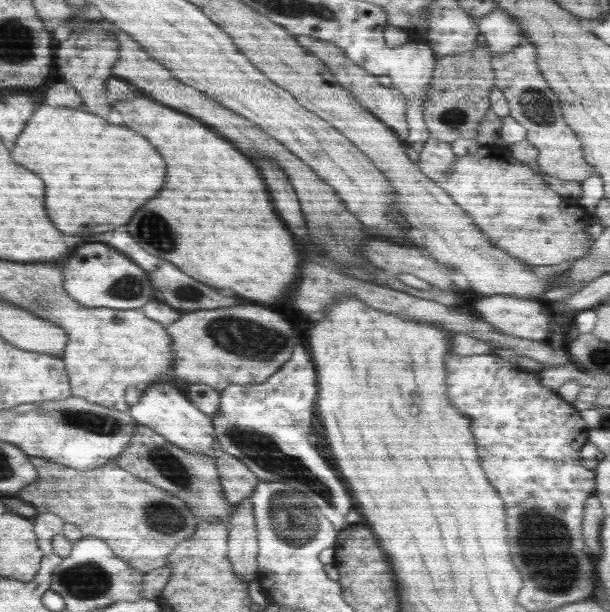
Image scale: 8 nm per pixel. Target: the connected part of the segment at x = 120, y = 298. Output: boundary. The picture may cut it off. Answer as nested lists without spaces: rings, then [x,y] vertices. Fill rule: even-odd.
[[[83,244],[66,258],[64,287],[68,295],[86,307],[139,309],[157,298],[149,274],[134,260],[107,244]]]

